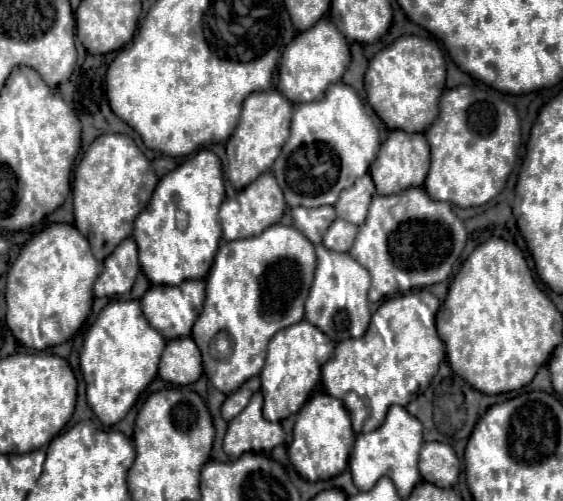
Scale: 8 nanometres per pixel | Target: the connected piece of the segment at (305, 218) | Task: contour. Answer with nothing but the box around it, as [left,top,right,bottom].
[290,205,336,245]

